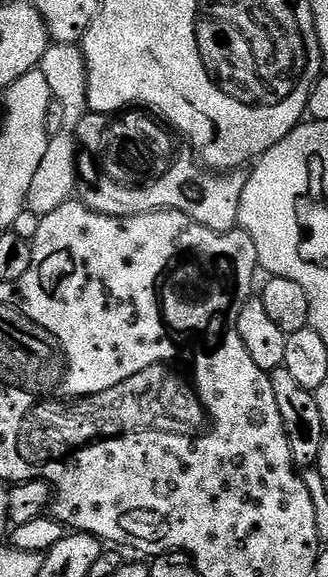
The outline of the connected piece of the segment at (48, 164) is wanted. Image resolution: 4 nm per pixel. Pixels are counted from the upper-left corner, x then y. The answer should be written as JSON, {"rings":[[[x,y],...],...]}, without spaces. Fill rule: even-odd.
{"rings":[[[49,44],[46,55],[42,55],[39,63],[42,75],[46,75],[46,83],[50,83],[50,91],[54,100],[62,103],[62,112],[66,115],[65,131],[54,138],[51,138],[46,147],[46,156],[42,158],[38,172],[30,182],[30,195],[26,206],[34,215],[40,218],[50,215],[50,211],[58,211],[62,203],[73,200],[78,189],[76,179],[76,154],[78,152],[78,141],[71,133],[76,129],[83,119],[84,113],[89,112],[88,108],[88,69],[84,65],[83,52],[76,45]]]}

